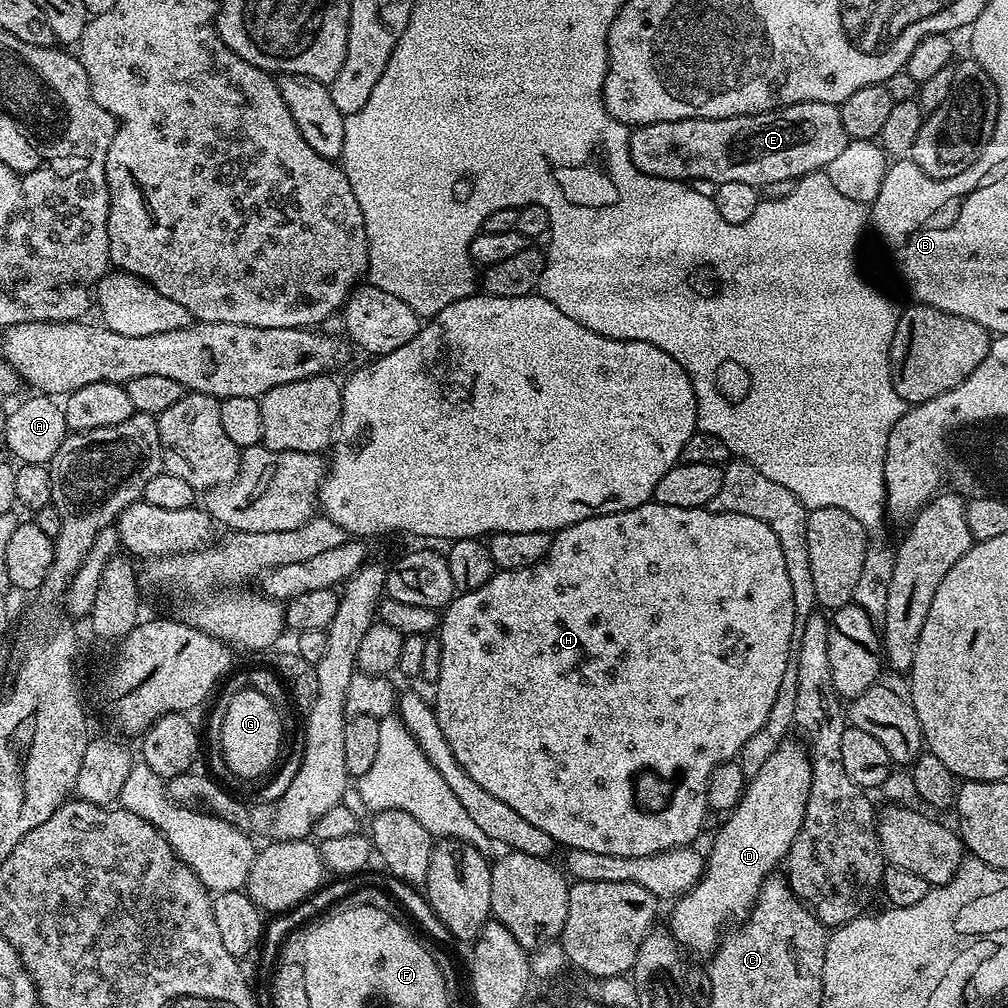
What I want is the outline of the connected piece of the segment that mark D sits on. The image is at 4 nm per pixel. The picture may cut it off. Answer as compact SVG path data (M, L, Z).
M792 738L785 739L762 762L762 770L758 770L747 781L744 796L731 812L727 813L724 825L712 844L712 849L706 852L706 867L700 881L689 890L685 896L671 905L672 917L666 921L672 937L681 949L692 952L705 952L711 954L716 951L716 945L722 939L725 931L724 924L731 925L740 922L747 917L756 905L756 899L760 893L760 887L764 881L777 871L776 863L787 857L788 851L792 849L794 838L802 826L802 818L806 814L806 798L810 798L810 778L812 777L812 759L808 756L808 749L803 743L795 744Z

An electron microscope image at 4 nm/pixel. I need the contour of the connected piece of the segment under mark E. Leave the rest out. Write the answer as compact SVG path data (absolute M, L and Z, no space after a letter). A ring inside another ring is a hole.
M802 102L801 104L787 104L784 108L778 108L770 112L755 112L749 116L731 116L730 118L694 118L693 120L656 120L653 124L641 124L631 129L628 138L630 158L638 170L642 170L651 176L666 178L667 180L679 180L681 182L700 182L696 180L709 180L712 186L725 184L726 182L746 182L763 186L763 184L784 184L795 182L803 176L809 176L812 172L824 170L828 163L833 161L842 150L846 149L850 137L846 134L846 126L842 126L840 109L837 105L826 102Z

